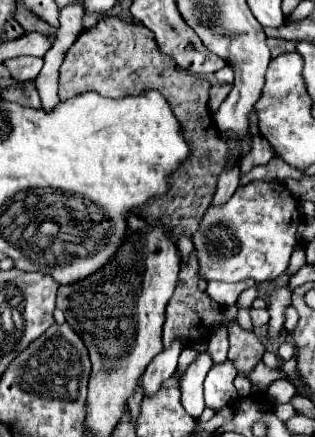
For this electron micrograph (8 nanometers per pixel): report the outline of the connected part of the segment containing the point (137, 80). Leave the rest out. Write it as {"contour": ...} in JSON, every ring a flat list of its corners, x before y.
{"contour":[[105,17,95,29,89,29,77,37,77,41,65,53,65,61,59,69,59,99,67,101,75,95,97,91,101,97,121,99,127,95,141,95,143,91,159,91,171,105,173,115,183,127,183,137,189,145,187,159,177,167,177,171,167,179,167,193,151,197,139,215,157,223,157,219,171,231,177,241,181,233,187,237,195,233,203,211,213,201,219,173,227,163,227,143,223,143,219,129,209,113,209,83,191,73,177,69,169,55,157,49,155,37,141,23,129,25,117,17]]}

